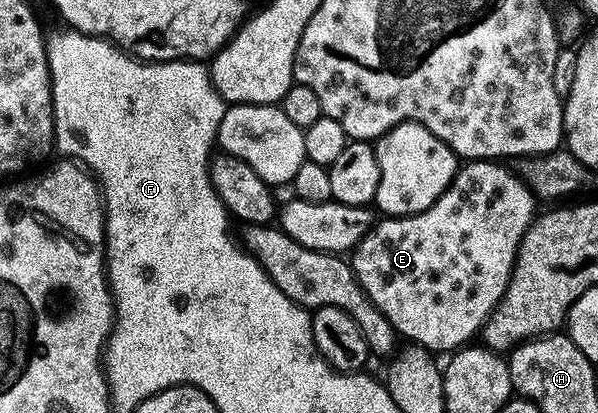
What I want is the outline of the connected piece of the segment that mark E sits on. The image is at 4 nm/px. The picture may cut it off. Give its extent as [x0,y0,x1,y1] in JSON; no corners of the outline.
[348,160,536,355]

